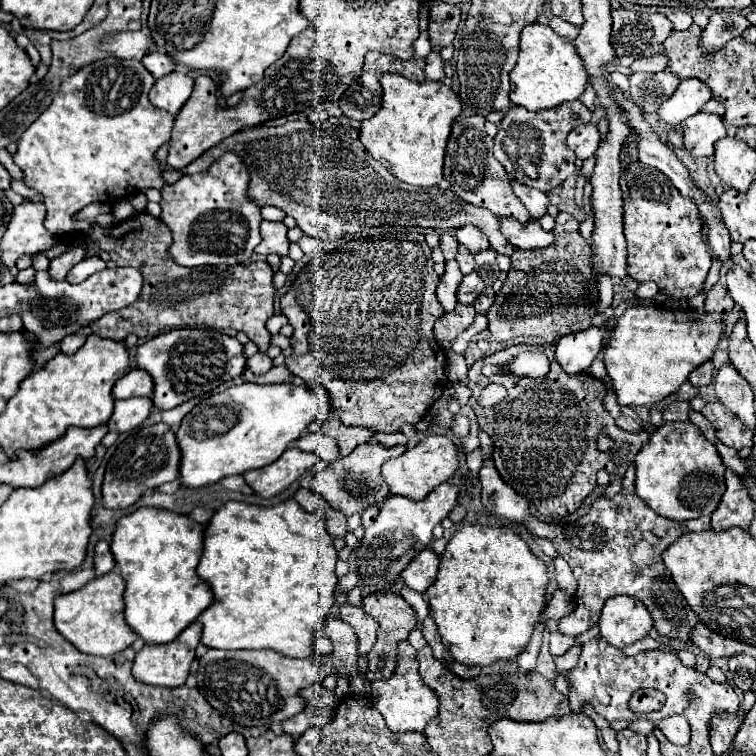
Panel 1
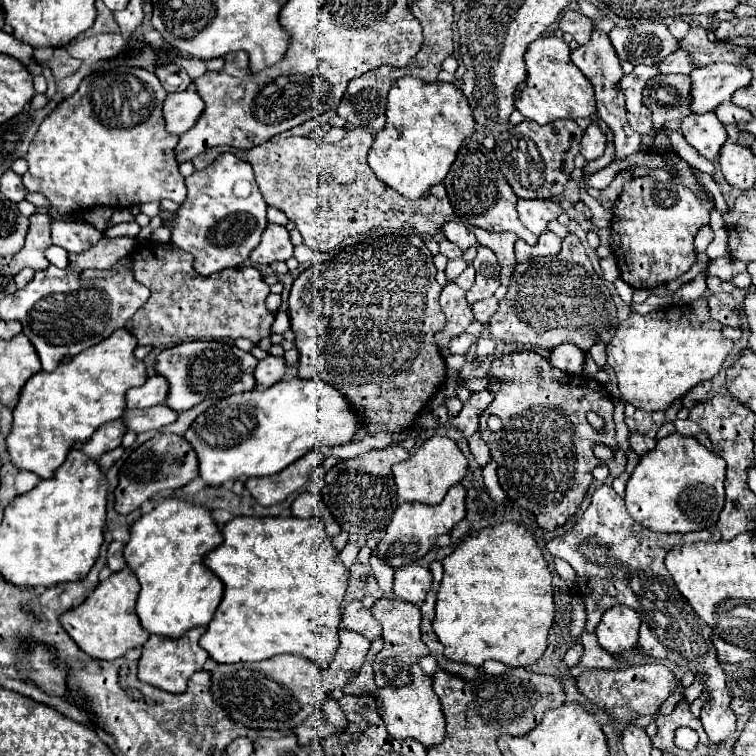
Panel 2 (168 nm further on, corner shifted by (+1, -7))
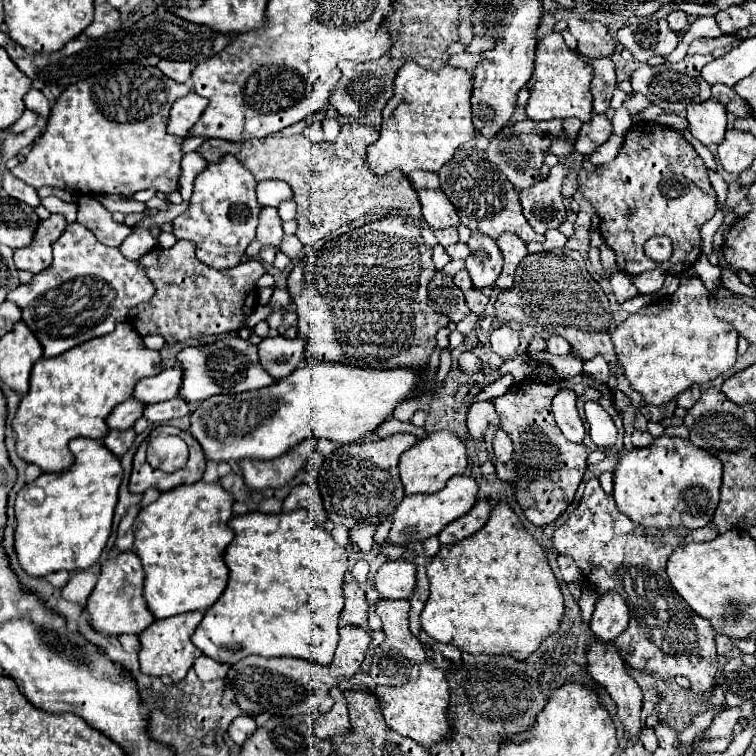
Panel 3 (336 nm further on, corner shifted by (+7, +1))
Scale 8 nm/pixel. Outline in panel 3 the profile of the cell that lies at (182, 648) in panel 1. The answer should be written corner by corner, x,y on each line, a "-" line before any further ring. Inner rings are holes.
194,611
194,613
184,613
184,615
174,615
168,619
156,619
148,629
144,629
138,637
140,637
140,669
144,669
148,675
154,677
164,677
170,675
172,681
180,681
186,677
188,669
194,665
194,661
202,655
202,651
190,641
190,635
194,633
196,625
202,621
202,613

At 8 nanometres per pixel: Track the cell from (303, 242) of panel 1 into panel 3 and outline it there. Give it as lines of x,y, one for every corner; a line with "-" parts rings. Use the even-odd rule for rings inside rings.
290,235
290,237
284,237
284,239
282,239
282,243
280,243
278,249
280,249
286,257
296,259
298,253
300,253
300,249
302,249
302,243
300,243
300,239
298,239
296,235

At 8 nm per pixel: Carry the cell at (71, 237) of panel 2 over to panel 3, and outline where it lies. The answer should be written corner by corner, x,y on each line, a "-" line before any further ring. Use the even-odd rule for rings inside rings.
70,223
54,243
52,267
34,275
32,283
10,291
8,301
22,309
22,321
42,343
44,357
56,357
70,347
112,333
132,307
150,301
154,295
156,287
140,263
128,261
120,249
104,247
80,223

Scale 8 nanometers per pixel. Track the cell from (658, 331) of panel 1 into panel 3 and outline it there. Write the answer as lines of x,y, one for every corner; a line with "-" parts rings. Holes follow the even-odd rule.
682,277
680,287
674,295
664,297
660,303
654,303
644,307
636,315
628,315
628,319
614,331
612,343
616,347
616,355
620,363
624,365
624,375
628,377
634,391
642,393
646,403
652,405
664,405
676,395
680,395
690,385
698,383
704,385
724,371
728,371
736,363
736,347
738,347
738,333
736,329
718,319
714,311
708,305
710,291
704,287
704,283
696,279

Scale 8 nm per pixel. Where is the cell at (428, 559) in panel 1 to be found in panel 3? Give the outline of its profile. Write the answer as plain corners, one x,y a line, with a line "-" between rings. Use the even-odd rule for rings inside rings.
386,561
374,575
374,587
384,599
408,599
416,583
416,567
410,561

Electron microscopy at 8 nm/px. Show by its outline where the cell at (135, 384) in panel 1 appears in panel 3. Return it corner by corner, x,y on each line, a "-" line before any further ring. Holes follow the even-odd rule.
174,367
174,369
164,369
160,375
156,377
148,377
142,379
136,385
134,397
136,399
144,399
144,403
160,403
160,401
168,401
174,399
180,391
182,385
182,367

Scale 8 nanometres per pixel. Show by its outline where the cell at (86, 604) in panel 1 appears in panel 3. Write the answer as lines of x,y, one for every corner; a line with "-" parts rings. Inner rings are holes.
134,551
116,553
116,555
112,555
112,559
104,561
100,575
98,575
98,583
86,601
86,611
90,613
92,627
100,629
108,635
142,633
154,621
146,601
144,601
144,595
142,595
142,579
144,579
142,563

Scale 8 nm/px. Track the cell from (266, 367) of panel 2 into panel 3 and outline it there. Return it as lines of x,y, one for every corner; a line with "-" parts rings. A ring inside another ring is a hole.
282,335
266,337
258,345
258,351
264,371
276,379
282,379
302,367
302,359
306,357
306,339
302,335
294,339

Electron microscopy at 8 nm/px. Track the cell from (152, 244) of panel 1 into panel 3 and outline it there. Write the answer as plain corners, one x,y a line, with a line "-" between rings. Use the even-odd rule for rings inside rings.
178,241
172,249
152,249
140,259
158,293
128,313
128,323
142,335
162,335
168,343
236,331
256,309
256,281
266,273
262,263
250,259
234,269
212,269
196,257
192,241

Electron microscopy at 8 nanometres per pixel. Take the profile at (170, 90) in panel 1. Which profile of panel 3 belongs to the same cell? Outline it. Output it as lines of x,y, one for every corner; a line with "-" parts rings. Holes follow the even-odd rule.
196,93
186,95
184,99
178,99
172,105
168,133
170,135
176,135
180,139
190,137
192,125
196,125
196,121
200,119
200,115
204,113
206,107
208,107
208,99
204,99
204,97
196,95

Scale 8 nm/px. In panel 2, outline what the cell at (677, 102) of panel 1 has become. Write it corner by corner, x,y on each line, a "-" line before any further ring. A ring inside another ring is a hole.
714,63
704,69
694,69
690,73
690,79
692,79
690,111
694,115
704,115
708,111
714,111
718,103
730,101
732,93
736,89
746,87
752,75
746,67

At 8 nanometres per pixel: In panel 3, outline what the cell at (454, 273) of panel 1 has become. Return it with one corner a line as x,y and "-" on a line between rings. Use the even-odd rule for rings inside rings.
456,243
456,245
450,245
446,247
446,253
452,257
452,259
466,259
470,255
470,249
466,243

